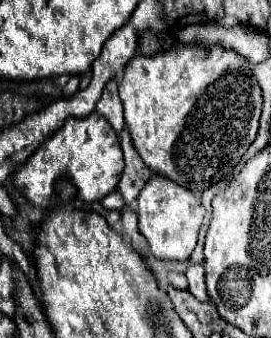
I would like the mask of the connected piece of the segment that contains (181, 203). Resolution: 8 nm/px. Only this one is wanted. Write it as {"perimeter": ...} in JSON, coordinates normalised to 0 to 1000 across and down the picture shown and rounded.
{"perimeter":[[[565,515],[542,538],[542,550],[520,562],[513,586],[513,680],[542,704],[557,746],[587,769],[697,769],[697,751],[712,746],[727,722],[727,692],[756,645],[756,615],[742,592],[675,550],[653,550],[624,527],[594,527]]]}

